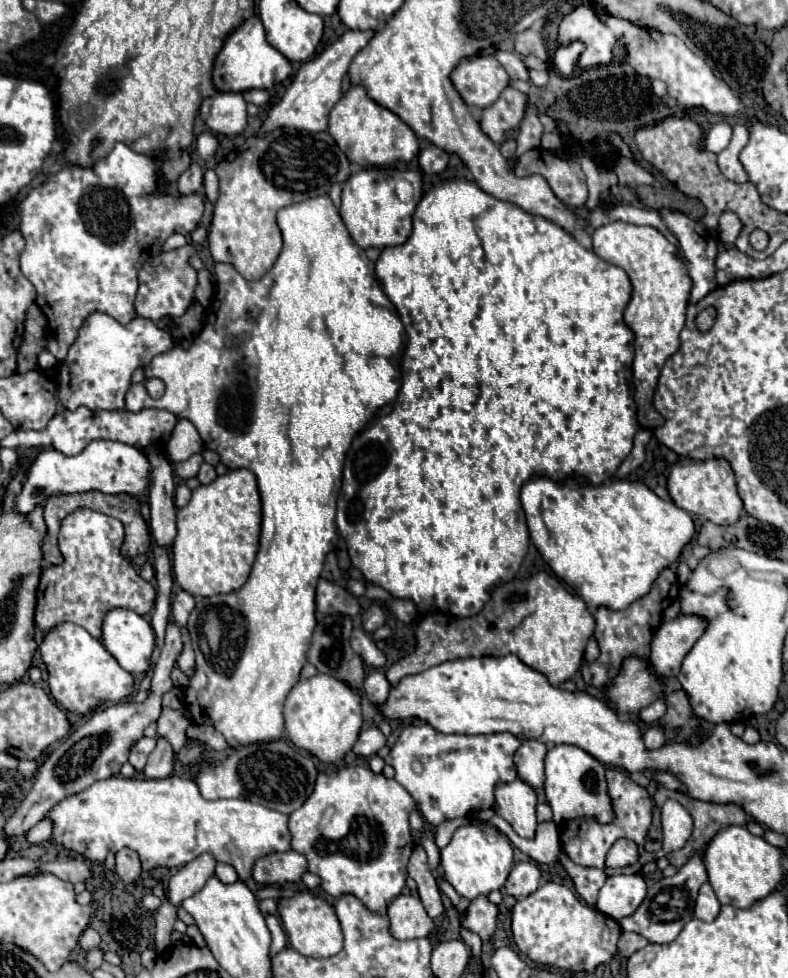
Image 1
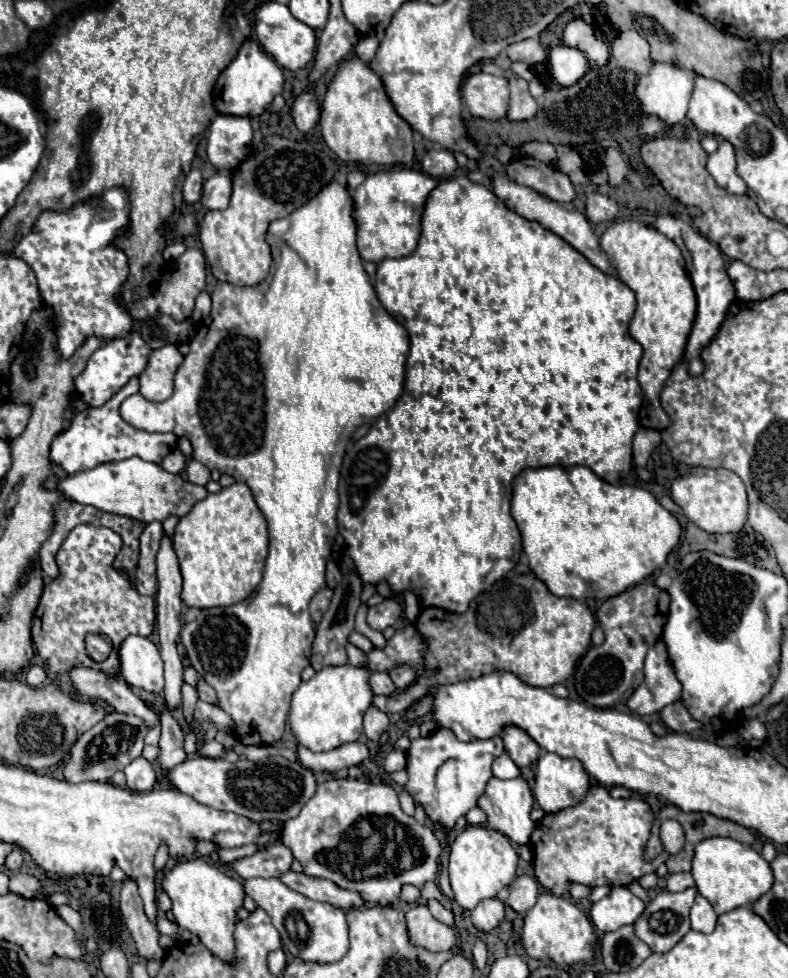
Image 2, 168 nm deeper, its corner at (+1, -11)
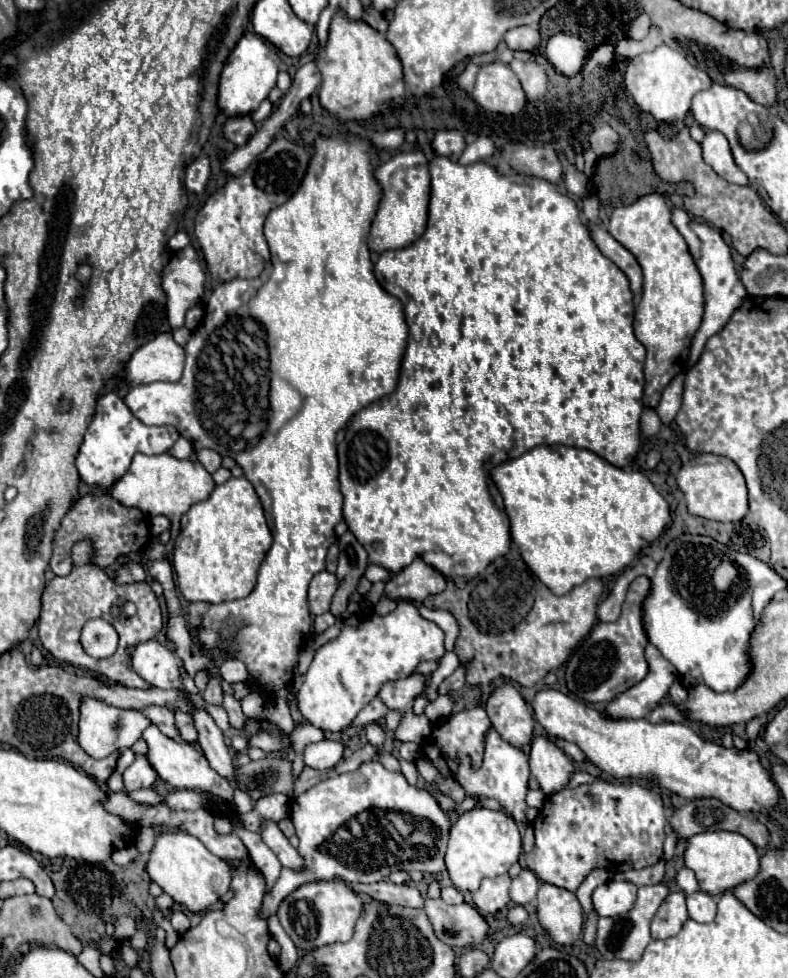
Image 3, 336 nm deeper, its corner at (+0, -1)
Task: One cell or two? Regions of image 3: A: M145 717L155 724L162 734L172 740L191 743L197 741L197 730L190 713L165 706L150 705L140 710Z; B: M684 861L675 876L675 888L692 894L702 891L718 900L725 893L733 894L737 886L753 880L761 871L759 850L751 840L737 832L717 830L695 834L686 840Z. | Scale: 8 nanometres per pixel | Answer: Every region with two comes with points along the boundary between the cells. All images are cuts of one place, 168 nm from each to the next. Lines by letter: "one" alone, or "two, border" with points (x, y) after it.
A: two, border (172, 709), (174, 725), (180, 738)
B: two, border (682, 864), (686, 865), (693, 872), (700, 890)

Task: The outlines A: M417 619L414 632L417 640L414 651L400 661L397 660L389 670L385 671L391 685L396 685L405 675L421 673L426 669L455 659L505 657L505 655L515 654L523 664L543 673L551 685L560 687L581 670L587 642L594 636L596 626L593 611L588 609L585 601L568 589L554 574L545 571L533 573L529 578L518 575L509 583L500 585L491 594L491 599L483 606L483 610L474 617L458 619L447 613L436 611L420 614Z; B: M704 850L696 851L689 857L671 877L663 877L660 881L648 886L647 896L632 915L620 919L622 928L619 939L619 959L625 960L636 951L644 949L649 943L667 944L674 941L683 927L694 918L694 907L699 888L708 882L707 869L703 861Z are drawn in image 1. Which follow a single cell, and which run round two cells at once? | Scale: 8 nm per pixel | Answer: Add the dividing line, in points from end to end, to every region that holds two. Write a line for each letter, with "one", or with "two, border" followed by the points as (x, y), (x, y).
A: one
B: two, border (622, 932), (634, 931), (649, 942)

